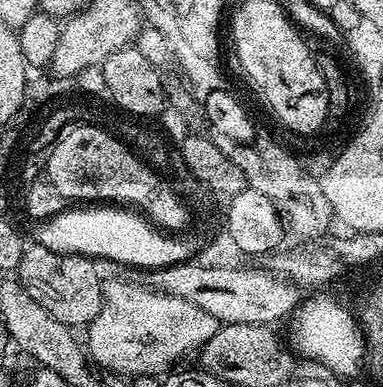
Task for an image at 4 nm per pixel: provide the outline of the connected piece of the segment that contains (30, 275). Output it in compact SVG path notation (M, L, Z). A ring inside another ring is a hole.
M39 244L25 245L22 264L18 271L18 281L24 287L30 299L40 304L55 320L60 320L62 324L71 328L87 328L98 316L98 312L104 303L105 283L100 282L100 270L93 259L82 254L60 254L56 250L51 250Z

